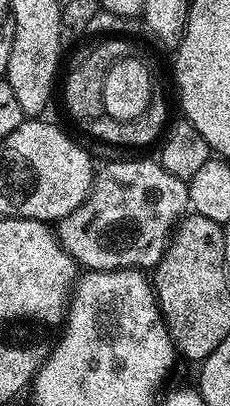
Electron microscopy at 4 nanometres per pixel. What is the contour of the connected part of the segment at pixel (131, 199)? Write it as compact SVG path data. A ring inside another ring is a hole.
M156 158L153 159L125 159L122 163L109 163L105 168L98 170L93 177L93 187L89 191L89 195L81 204L76 207L67 218L60 220L56 224L55 234L58 242L61 243L66 253L73 258L74 263L82 268L91 271L119 271L122 269L148 269L156 268L157 263L163 257L166 247L169 246L169 236L174 227L177 226L179 220L186 214L189 207L189 185L186 180L179 177L171 177L171 173L167 173L167 169L163 169L163 165Z

